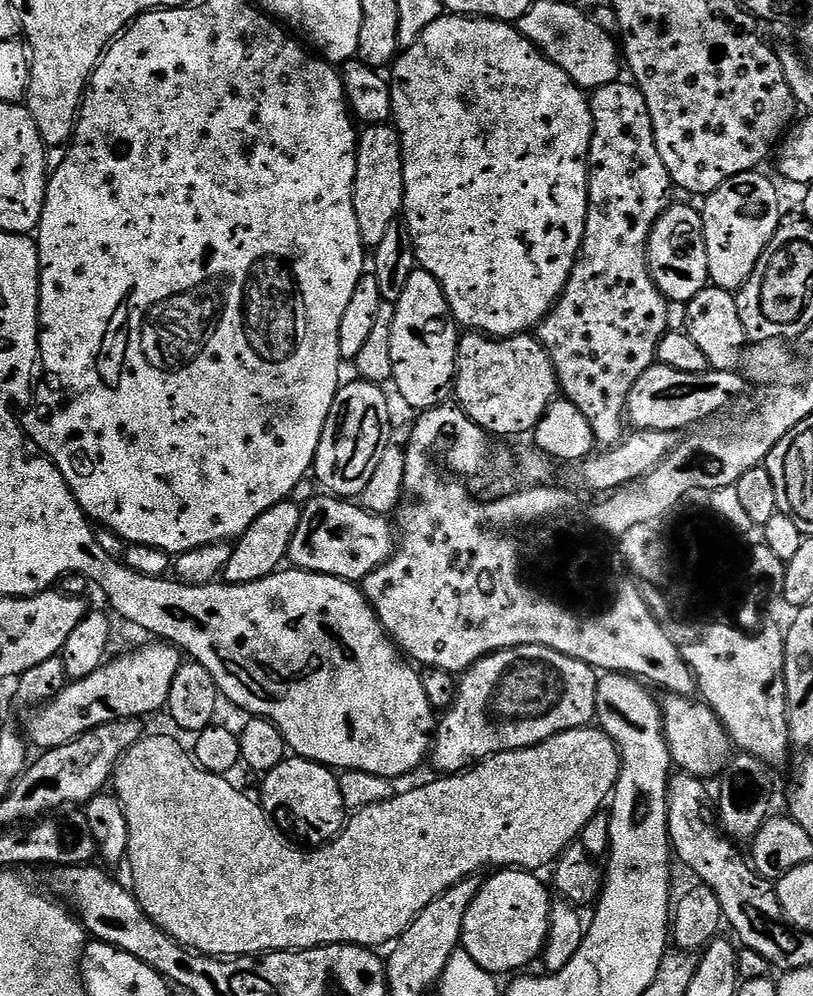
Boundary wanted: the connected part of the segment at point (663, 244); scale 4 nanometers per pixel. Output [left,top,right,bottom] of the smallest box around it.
[648,203,709,304]

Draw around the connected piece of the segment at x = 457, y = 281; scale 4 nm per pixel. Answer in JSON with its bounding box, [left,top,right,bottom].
[390,14,592,338]

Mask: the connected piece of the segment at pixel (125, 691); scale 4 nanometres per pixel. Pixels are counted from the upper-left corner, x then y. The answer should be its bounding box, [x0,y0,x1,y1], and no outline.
[26,642,182,750]

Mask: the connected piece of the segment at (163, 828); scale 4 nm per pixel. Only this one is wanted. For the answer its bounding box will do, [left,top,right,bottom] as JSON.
[114,726,620,958]

